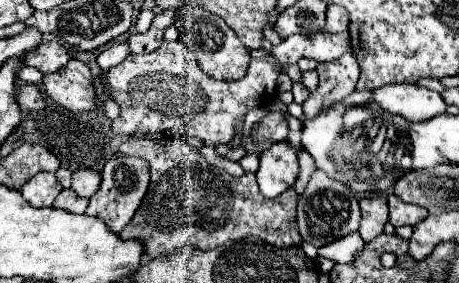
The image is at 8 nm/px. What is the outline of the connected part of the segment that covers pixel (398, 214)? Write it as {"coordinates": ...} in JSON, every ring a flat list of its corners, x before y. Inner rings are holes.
{"coordinates":[[389,194,389,222,399,228,399,226,413,226,421,220,427,218,427,210,423,210,421,206,413,206,413,204,405,204,403,200,399,200,395,194]]}

